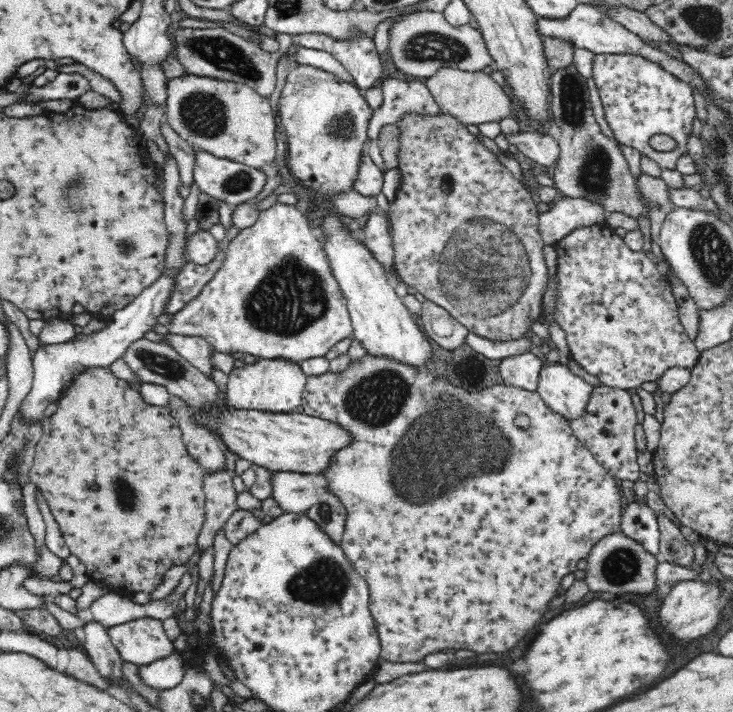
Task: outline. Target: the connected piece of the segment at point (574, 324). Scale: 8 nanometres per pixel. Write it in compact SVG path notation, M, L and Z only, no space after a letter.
M594 224L594 226L583 226L583 228L570 232L570 234L562 238L554 248L557 252L557 302L553 313L545 314L542 310L541 316L544 317L548 323L556 322L561 326L562 330L566 333L570 357L576 360L587 373L598 377L604 386L626 390L640 387L643 382L660 380L660 377L666 372L665 370L667 368L690 367L691 370L694 364L696 364L700 352L695 347L695 342L692 341L692 339L686 335L686 331L684 331L684 327L679 319L679 304L676 302L672 285L668 282L667 277L658 271L656 263L652 262L646 253L643 251L634 252L631 248L628 248L624 240L620 238L618 234L615 234L612 229L609 229L608 226L598 224Z

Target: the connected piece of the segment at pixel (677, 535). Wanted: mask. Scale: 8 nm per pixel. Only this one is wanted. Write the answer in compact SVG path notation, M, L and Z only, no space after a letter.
M657 512L660 542L659 557L664 562L686 566L694 561L692 544L680 533L670 516Z

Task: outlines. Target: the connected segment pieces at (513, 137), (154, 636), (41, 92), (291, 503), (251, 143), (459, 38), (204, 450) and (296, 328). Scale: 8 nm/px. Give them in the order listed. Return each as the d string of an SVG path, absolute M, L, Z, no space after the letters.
M524 132L520 134L506 134L509 145L519 148L521 153L531 160L553 168L558 162L559 147L555 132L541 134L541 132Z
M142 618L111 626L107 631L123 660L136 666L166 658L175 651L164 633L162 620Z
M58 72L55 79L42 87L35 87L33 83L23 86L21 96L40 104L44 100L72 100L79 99L90 90L90 81L81 73Z
M281 470L272 474L272 498L284 513L305 514L318 502L318 490L312 475Z
M189 73L169 79L167 91L169 96L166 104L166 122L194 150L204 150L216 158L246 164L257 170L275 162L277 124L275 124L269 101L247 84L234 83L231 80L216 80Z
M416 11L402 15L389 28L389 52L392 64L406 76L417 80L432 78L440 68L459 68L476 72L493 64L485 40L478 28L469 24L452 26L441 12Z
M171 395L166 407L177 420L188 453L204 468L205 475L225 470L226 457L220 449L218 438L210 429L196 423L189 404L180 397Z
M276 203L270 208L260 211L256 224L241 230L240 234L228 244L226 258L222 262L220 270L214 274L214 278L202 288L202 292L194 300L190 300L180 312L176 312L171 321L165 326L170 333L181 334L182 336L199 336L206 340L211 348L222 354L231 355L240 352L240 354L250 354L250 356L256 356L256 358L267 358L268 360L283 358L284 360L298 363L302 362L302 360L308 360L308 358L324 357L326 352L335 344L338 344L340 340L353 336L353 326L347 309L346 297L333 275L319 235L312 231L306 217L294 205L283 203Z

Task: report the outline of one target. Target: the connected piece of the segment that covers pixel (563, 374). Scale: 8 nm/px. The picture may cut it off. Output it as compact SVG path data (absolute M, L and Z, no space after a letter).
M544 361L536 391L548 408L570 421L582 416L594 388L594 385L586 383L582 378L572 374L566 365L562 365L560 362Z

